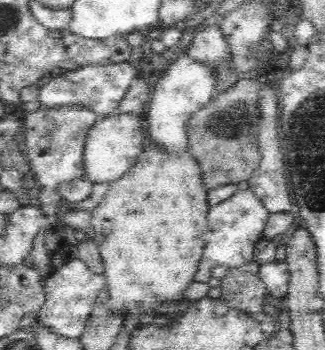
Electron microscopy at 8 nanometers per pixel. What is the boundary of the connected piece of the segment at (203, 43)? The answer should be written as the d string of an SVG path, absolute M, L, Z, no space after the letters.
M217 25L201 30L189 45L187 55L214 76L216 83L212 98L230 90L242 78L234 64L230 45Z

